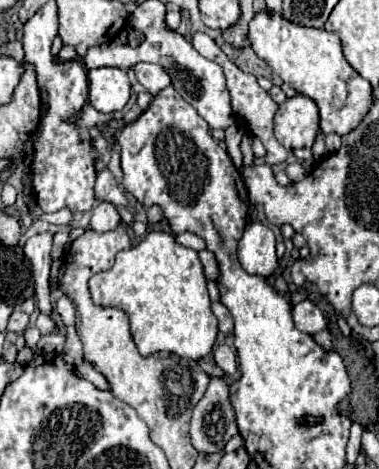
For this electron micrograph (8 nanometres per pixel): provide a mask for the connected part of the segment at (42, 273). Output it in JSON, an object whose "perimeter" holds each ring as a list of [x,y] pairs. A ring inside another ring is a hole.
{"perimeter":[[[42,232],[26,240],[24,244],[24,254],[32,264],[34,272],[34,284],[36,284],[36,296],[38,296],[38,306],[42,314],[50,314],[52,302],[50,302],[50,248],[52,248],[52,234]]]}

